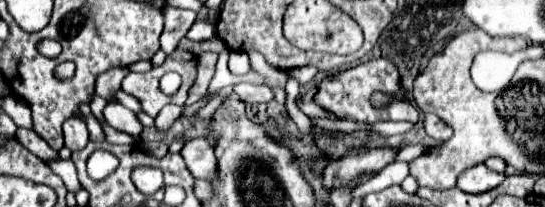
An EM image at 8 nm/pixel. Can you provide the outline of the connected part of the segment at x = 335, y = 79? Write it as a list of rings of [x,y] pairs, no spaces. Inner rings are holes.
[[[375,59],[375,61],[367,61],[361,63],[353,69],[341,71],[339,75],[333,75],[329,79],[323,79],[319,85],[319,91],[315,95],[315,103],[319,103],[321,107],[337,113],[343,119],[351,119],[351,121],[381,121],[381,119],[389,119],[389,121],[399,122],[405,121],[415,124],[417,122],[417,109],[399,97],[399,77],[397,77],[397,67],[391,61],[383,61],[383,59]],[[375,91],[383,91],[391,97],[391,103],[385,103],[383,107],[375,107],[371,103],[371,97]]]

